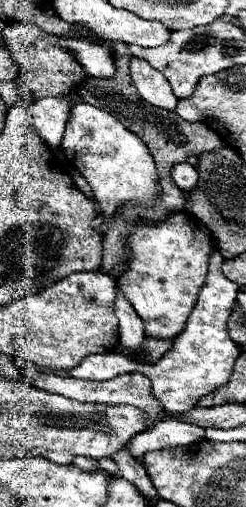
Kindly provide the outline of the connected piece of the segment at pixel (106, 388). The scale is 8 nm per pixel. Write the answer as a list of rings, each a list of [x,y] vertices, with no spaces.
[[[41,372],[37,378],[33,378],[33,384],[37,388],[43,388],[47,392],[55,392],[55,394],[65,394],[67,398],[79,400],[79,402],[97,402],[97,404],[131,404],[137,406],[145,412],[147,422],[155,422],[157,414],[163,412],[163,408],[159,406],[159,402],[151,396],[151,382],[147,382],[147,378],[139,372],[133,374],[121,374],[117,378],[105,380],[105,382],[93,382],[93,380],[75,380],[75,378],[61,378],[53,372]]]

